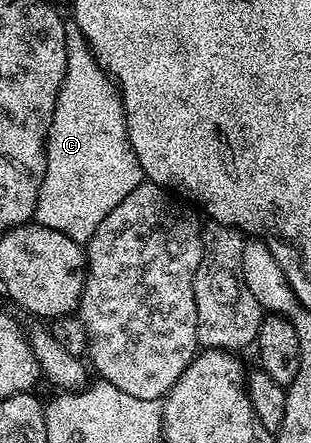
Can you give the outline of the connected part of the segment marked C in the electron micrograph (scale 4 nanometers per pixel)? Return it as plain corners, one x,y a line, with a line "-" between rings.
68,29
65,80
47,133
47,163
34,221
86,244
107,213
142,181
143,170
127,139
123,99
107,71
92,56
82,32

